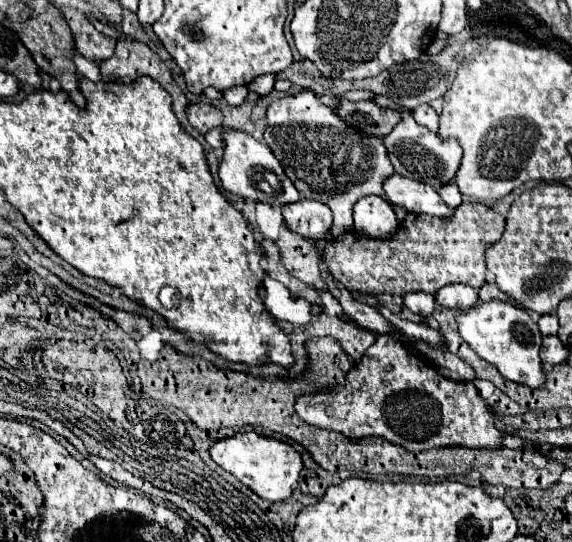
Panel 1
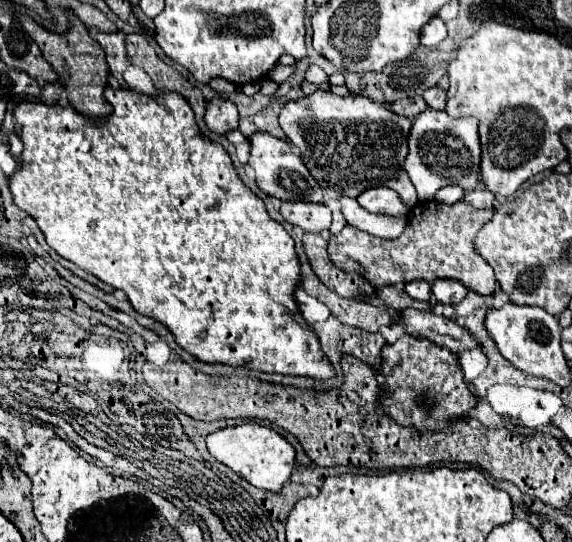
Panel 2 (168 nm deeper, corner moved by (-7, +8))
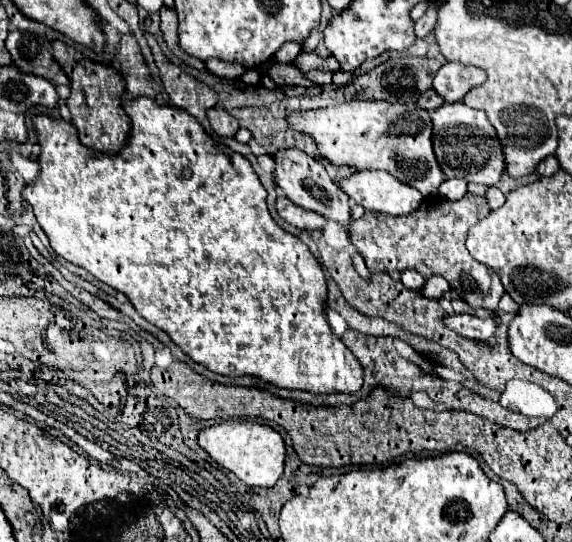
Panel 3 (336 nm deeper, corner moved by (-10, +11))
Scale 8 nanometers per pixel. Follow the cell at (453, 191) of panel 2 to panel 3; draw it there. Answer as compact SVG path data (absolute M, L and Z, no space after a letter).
M445 180L439 186L439 194L447 200L459 200L467 194L467 182L463 182L463 180Z

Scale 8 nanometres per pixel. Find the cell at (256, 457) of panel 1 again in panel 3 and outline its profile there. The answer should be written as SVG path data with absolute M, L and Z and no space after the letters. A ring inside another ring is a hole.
M221 422L199 432L199 446L207 450L219 465L231 470L247 486L275 486L283 474L283 462L287 456L283 436L265 424L255 422ZM245 474L245 478L241 478Z

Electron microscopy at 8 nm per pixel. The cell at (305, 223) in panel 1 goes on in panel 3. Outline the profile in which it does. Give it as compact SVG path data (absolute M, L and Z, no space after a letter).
M277 198L277 212L285 222L301 230L321 230L327 224L325 216L319 216L311 210L303 210L297 204L291 204L291 200L287 198Z

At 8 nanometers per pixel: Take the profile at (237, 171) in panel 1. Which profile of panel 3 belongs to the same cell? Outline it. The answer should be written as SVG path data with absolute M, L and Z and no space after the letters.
M279 148L273 152L273 160L275 160L275 168L273 168L275 184L283 190L283 194L291 202L295 202L297 206L301 206L305 210L313 210L325 218L341 222L345 228L349 226L349 220L351 220L349 198L339 186L333 184L327 168L321 162L307 156L299 148Z

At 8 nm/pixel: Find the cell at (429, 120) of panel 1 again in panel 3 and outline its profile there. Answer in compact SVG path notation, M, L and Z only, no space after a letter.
M443 64L433 78L435 92L443 102L459 102L475 84L483 82L483 72L463 64Z

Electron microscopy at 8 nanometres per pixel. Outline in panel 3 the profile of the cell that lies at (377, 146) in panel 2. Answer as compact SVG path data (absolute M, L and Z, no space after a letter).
M353 98L341 106L291 112L287 122L295 132L309 136L323 160L337 170L383 170L405 184L411 184L423 196L437 194L437 186L443 182L443 174L439 172L435 154L431 152L431 118L415 104Z

